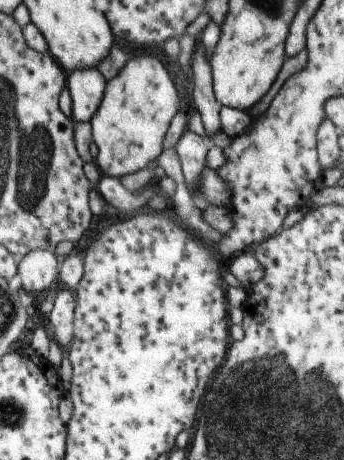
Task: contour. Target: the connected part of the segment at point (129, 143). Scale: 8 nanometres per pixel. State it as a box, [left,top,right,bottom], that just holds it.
[91,56,179,179]

